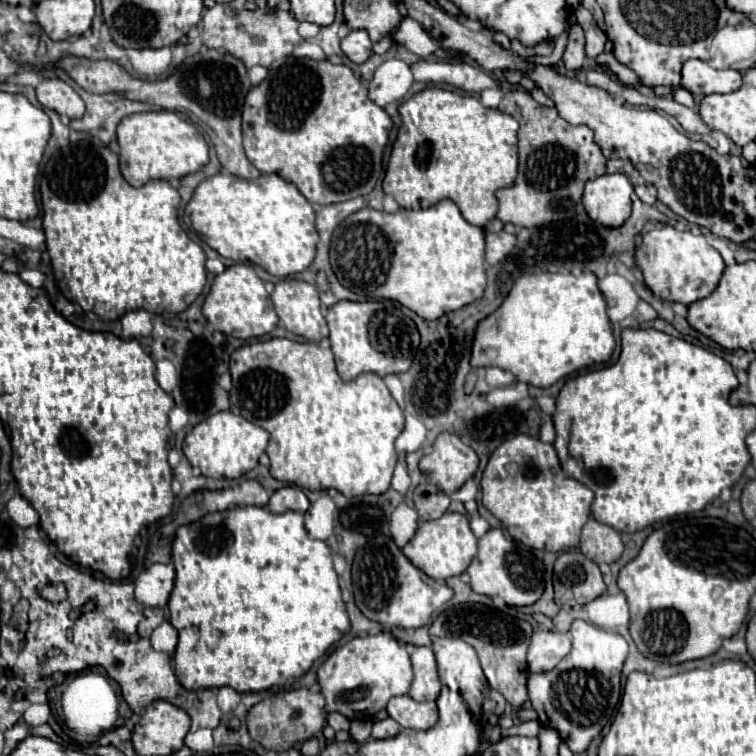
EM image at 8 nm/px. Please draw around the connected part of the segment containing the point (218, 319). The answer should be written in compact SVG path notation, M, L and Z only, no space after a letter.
M247 263L227 267L225 273L217 275L209 295L203 303L203 315L207 321L221 333L237 337L237 339L251 339L261 337L277 327L277 313L273 309L273 303L269 299L269 293L265 291L263 281L257 277L255 269Z

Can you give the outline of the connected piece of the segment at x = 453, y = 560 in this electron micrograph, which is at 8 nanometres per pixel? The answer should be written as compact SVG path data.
M445 513L441 519L421 523L415 537L403 547L403 553L431 579L449 579L453 575L461 575L469 567L477 555L477 537L473 535L465 515Z

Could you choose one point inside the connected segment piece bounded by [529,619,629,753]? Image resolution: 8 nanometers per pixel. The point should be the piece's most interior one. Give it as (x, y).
(578, 698)

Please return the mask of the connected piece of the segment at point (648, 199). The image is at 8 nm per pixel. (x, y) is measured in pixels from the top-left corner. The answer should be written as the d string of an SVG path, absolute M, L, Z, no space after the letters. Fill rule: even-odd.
M637 185L635 187L635 193L647 205L653 205L657 201L657 189L653 185Z

